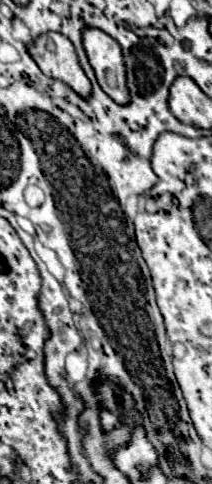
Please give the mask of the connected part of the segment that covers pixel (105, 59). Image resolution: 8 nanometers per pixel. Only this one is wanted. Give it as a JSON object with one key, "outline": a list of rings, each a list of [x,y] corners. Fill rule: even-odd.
{"outline":[[[87,28],[83,32],[83,46],[105,94],[109,94],[117,104],[127,104],[127,76],[119,44],[105,32]]]}

